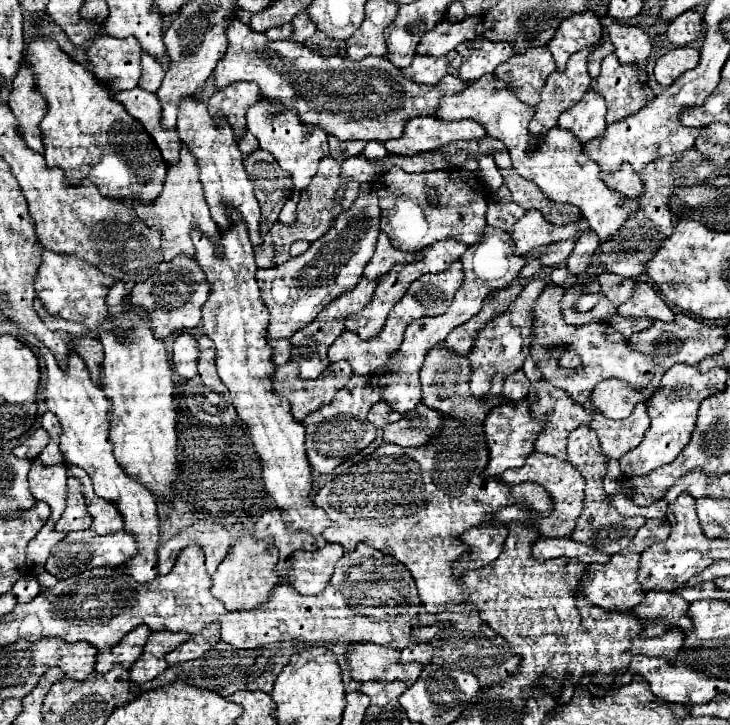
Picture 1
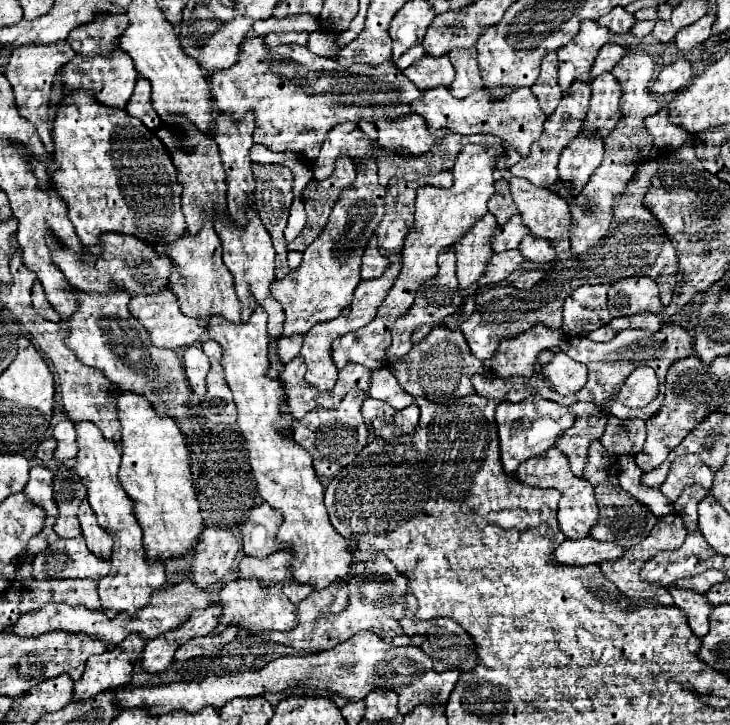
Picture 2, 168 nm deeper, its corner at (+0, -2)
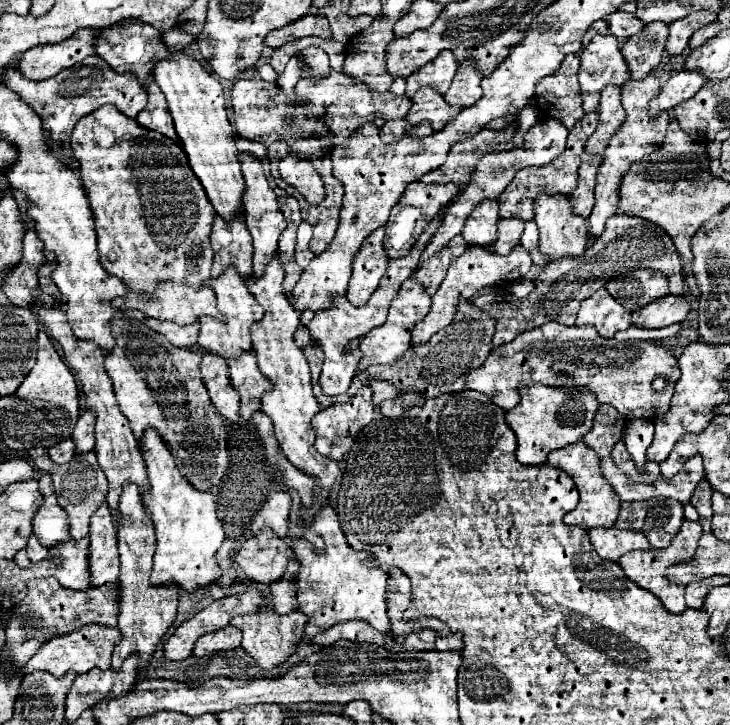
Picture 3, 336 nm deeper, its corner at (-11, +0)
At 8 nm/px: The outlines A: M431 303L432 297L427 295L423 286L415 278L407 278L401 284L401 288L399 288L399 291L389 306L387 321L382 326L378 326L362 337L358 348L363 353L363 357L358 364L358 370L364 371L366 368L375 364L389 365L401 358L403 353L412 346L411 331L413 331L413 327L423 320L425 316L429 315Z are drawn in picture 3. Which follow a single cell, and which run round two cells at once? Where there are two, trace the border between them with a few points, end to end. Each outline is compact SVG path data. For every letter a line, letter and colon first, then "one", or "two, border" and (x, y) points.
A: one

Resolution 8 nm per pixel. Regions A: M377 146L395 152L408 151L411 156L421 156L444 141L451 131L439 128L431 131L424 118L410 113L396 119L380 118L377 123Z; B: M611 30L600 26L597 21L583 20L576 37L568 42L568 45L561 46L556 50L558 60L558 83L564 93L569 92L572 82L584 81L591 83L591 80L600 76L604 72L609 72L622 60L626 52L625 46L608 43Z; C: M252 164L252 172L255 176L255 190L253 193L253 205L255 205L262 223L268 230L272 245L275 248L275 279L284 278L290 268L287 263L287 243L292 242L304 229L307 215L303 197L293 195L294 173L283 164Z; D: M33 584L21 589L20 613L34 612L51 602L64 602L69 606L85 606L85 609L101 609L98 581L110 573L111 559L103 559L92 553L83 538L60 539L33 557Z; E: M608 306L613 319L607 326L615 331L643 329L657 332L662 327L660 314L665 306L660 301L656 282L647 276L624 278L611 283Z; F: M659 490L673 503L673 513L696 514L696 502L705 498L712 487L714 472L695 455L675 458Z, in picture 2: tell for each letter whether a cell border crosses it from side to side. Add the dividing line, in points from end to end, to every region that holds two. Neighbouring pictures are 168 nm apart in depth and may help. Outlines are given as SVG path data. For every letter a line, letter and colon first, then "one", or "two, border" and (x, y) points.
A: one
B: two, border (607, 43), (595, 55), (590, 67), (591, 79)
C: two, border (294, 196), (289, 205), (287, 221), (283, 230), (284, 238), (287, 242)
D: two, border (35, 580), (44, 578), (91, 578), (97, 581)
E: two, border (659, 315), (644, 311), (613, 317)
F: two, border (708, 490), (701, 485), (689, 485), (673, 503)

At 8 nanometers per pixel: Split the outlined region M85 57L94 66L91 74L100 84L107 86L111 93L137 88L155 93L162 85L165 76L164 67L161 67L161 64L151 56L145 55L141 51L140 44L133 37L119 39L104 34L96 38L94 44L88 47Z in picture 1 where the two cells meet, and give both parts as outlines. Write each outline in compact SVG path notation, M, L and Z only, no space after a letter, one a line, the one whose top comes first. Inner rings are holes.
M104 34L88 47L85 57L94 66L94 78L116 93L138 88L143 54L136 38L119 39Z
M141 56L141 76L138 81L138 88L145 92L155 93L160 88L165 76L164 67L153 60L151 56Z

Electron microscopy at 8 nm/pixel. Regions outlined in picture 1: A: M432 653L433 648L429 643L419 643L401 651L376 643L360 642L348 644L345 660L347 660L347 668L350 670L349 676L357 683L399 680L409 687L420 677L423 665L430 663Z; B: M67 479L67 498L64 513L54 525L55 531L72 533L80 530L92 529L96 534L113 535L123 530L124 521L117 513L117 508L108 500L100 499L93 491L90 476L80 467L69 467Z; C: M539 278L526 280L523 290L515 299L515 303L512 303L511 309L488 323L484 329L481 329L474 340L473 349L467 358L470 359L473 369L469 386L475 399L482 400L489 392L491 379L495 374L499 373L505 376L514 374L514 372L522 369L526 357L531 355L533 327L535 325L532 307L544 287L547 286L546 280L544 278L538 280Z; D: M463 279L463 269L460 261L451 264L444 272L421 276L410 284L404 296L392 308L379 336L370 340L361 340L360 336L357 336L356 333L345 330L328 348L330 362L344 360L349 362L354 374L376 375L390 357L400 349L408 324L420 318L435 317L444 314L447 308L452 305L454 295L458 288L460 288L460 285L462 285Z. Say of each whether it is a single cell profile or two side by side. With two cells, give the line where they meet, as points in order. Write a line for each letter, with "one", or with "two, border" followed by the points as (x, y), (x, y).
A: two, border (401, 651), (400, 658), (404, 662), (418, 661), (422, 665)
B: two, border (69, 477), (76, 477), (80, 481), (84, 508), (91, 520), (91, 528)
C: one
D: one

